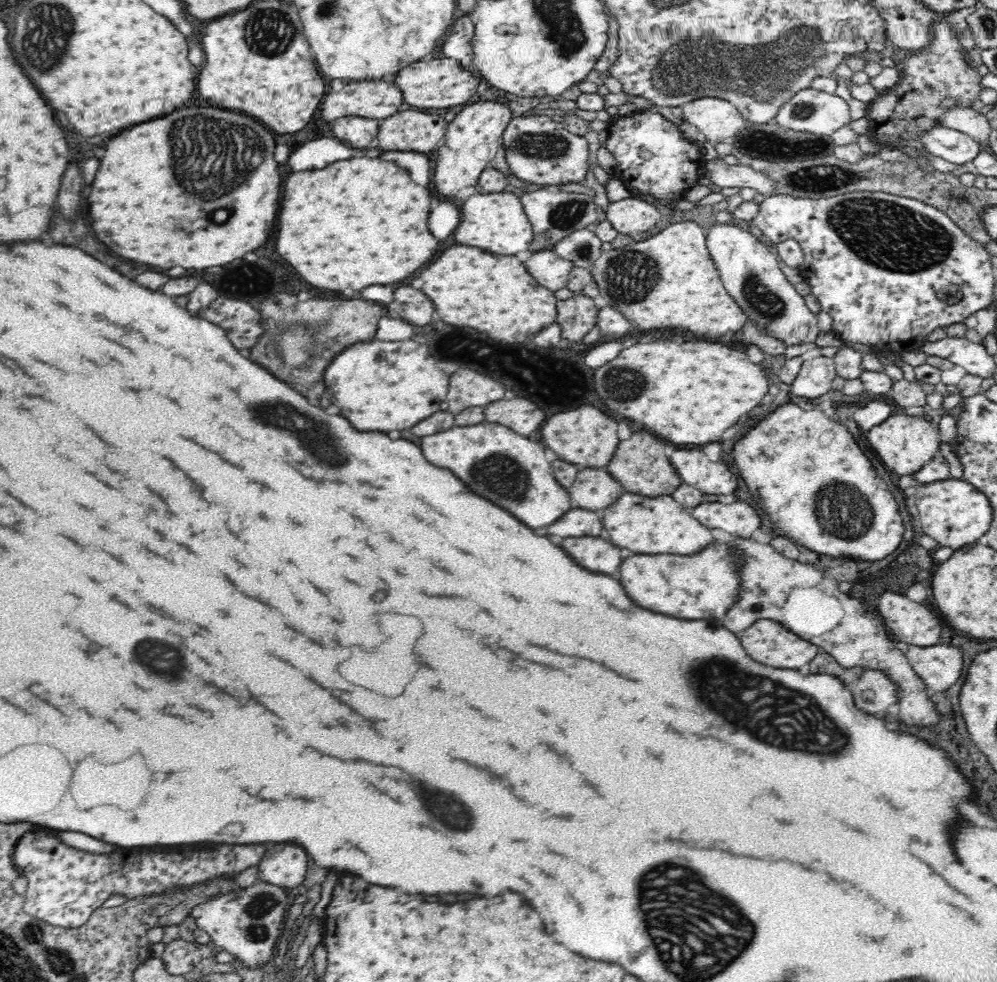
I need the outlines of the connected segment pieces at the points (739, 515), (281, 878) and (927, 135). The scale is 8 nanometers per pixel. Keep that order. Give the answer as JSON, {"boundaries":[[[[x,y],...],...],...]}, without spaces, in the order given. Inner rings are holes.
{"boundaries":[[[[720,502],[702,503],[690,508],[692,516],[700,521],[700,524],[709,529],[722,528],[737,537],[748,539],[754,530],[758,530],[760,520],[754,512],[744,502],[734,502],[734,504],[722,504]]],[[[278,844],[268,846],[262,861],[259,863],[258,880],[272,883],[284,888],[294,888],[304,884],[310,859],[302,848],[286,846],[284,850]]],[[[936,125],[919,136],[919,143],[932,155],[954,164],[973,162],[981,149],[971,136]]]]}

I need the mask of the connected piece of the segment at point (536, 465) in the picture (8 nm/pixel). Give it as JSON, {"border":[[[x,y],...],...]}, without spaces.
{"border":[[[490,422],[462,428],[456,426],[446,432],[420,438],[420,448],[434,466],[452,470],[468,490],[514,514],[528,528],[536,530],[550,526],[572,508],[568,492],[552,474],[548,474],[552,468],[548,466],[542,444],[522,438],[506,426]]]}

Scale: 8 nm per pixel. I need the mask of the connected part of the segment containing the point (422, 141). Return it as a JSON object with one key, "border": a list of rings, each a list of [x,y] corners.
{"border":[[[398,112],[386,118],[378,130],[378,142],[382,150],[412,150],[430,152],[440,146],[447,131],[442,112]]]}

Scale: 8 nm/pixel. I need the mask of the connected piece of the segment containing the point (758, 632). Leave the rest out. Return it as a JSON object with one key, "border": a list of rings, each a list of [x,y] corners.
{"border":[[[760,620],[752,624],[740,636],[746,652],[762,664],[774,668],[796,670],[806,666],[818,654],[818,648],[804,642],[796,634],[790,634],[784,626],[772,620]]]}

